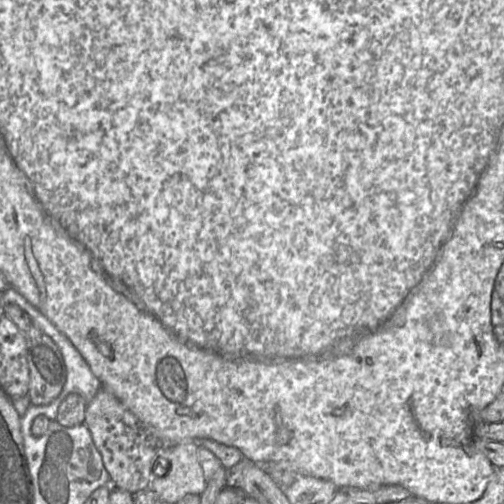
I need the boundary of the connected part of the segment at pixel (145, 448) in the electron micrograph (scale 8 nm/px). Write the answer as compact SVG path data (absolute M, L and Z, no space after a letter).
M101 386L94 398L86 405L85 421L93 442L102 456L105 469L110 475L112 489L132 494L150 486L154 459L160 442L155 432L140 421L107 389Z

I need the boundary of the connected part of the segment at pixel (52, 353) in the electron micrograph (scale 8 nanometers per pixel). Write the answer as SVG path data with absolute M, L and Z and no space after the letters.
M32 321L23 334L27 346L30 403L47 405L58 397L66 380L61 352L53 340Z

